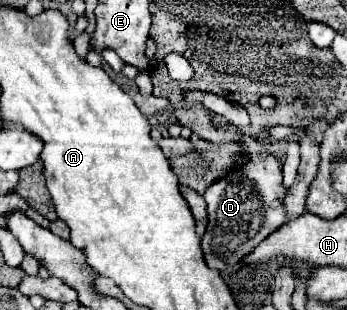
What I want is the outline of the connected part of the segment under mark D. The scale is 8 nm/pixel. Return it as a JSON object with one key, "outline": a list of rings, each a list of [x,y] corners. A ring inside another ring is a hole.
{"outline":[[[244,134],[236,140],[236,144],[242,146],[242,166],[232,168],[226,176],[222,176],[222,180],[216,180],[204,192],[204,200],[208,204],[208,228],[202,236],[202,250],[206,264],[220,272],[236,272],[238,260],[288,222],[284,206],[288,188],[282,186],[280,160],[264,150],[264,142],[252,136]]]}

